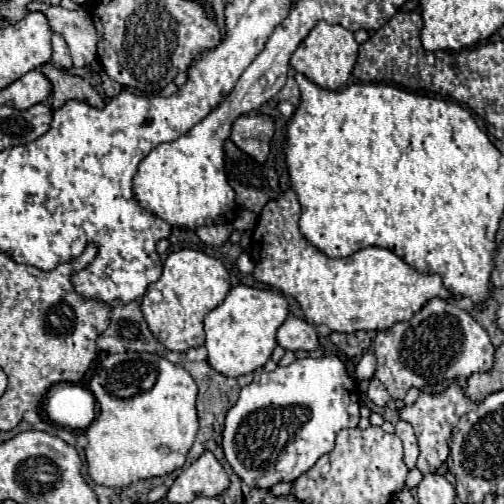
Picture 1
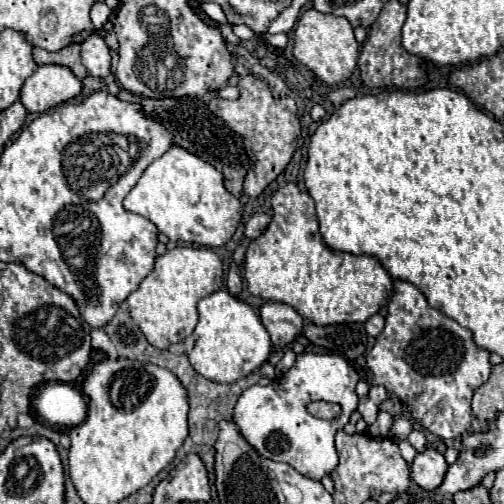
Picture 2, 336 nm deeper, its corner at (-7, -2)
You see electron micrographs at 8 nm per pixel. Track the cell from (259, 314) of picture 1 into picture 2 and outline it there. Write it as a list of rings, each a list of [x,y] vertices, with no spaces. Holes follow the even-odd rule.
[[[222,289],[198,303],[198,315],[200,321],[184,345],[192,367],[206,379],[216,383],[236,383],[268,361],[272,343],[266,327],[262,325],[258,309]]]

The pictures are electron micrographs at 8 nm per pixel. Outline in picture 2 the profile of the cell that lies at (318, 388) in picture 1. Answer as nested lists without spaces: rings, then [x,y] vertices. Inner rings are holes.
[[[302,353],[286,375],[270,385],[252,385],[240,395],[234,409],[234,423],[240,427],[242,437],[262,457],[288,463],[304,477],[320,481],[338,463],[334,435],[350,421],[350,413],[358,405],[358,395],[354,391],[358,381],[358,373],[344,357],[330,353]],[[312,401],[338,403],[342,411],[336,419],[316,419],[308,413]]]

